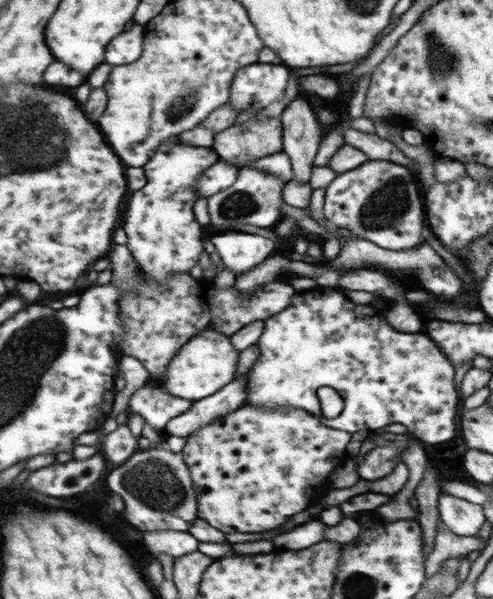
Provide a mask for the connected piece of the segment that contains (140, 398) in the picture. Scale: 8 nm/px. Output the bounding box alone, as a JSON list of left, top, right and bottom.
[130,386,194,433]

